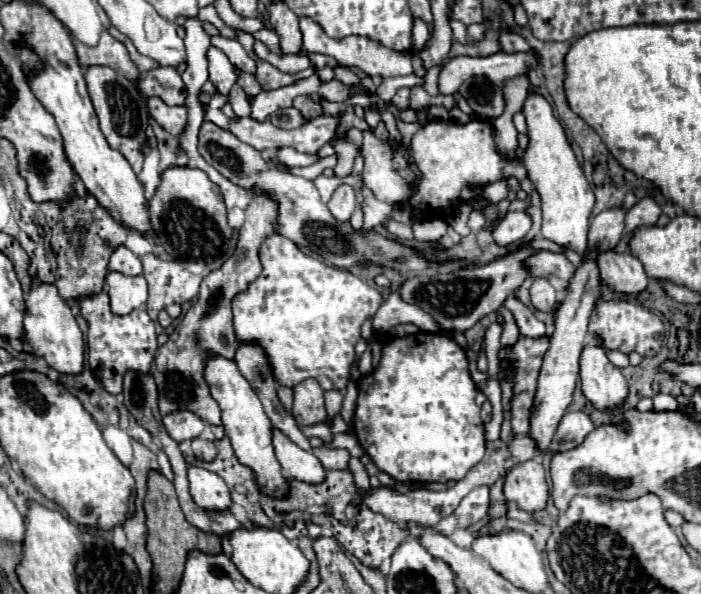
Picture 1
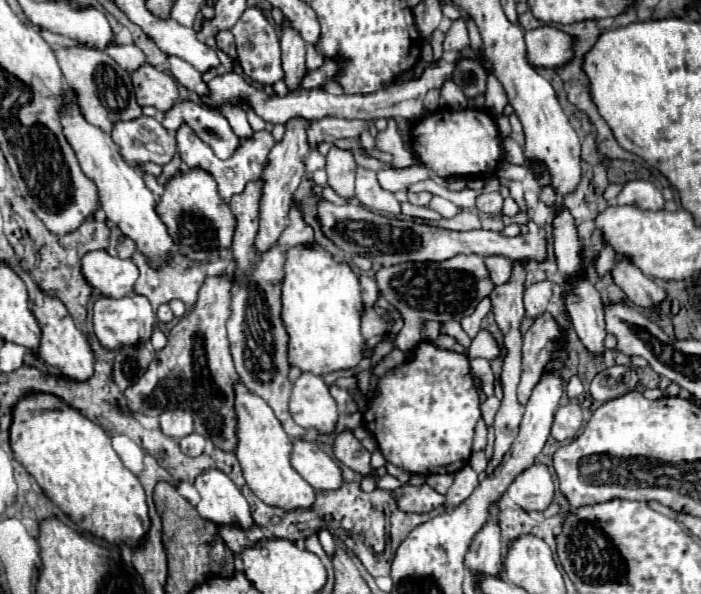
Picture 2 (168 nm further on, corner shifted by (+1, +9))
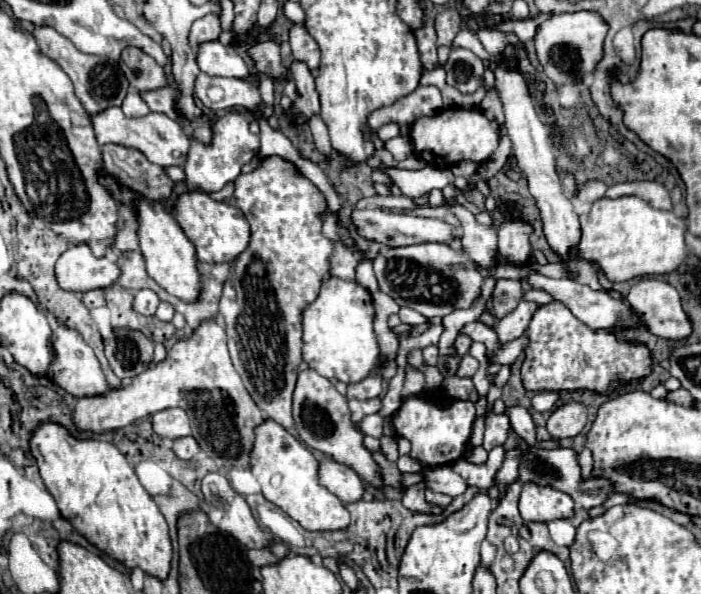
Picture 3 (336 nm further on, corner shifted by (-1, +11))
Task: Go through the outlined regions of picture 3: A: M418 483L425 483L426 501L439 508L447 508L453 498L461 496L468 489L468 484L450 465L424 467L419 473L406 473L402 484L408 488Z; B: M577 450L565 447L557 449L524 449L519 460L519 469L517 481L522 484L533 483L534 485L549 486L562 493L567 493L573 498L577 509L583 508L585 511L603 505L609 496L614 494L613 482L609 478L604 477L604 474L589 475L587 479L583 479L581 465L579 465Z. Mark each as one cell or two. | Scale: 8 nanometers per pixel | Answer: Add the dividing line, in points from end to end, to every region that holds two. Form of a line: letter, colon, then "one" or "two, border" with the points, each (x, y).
A: two, border (427, 488), (435, 492), (448, 494), (452, 498)
B: one

